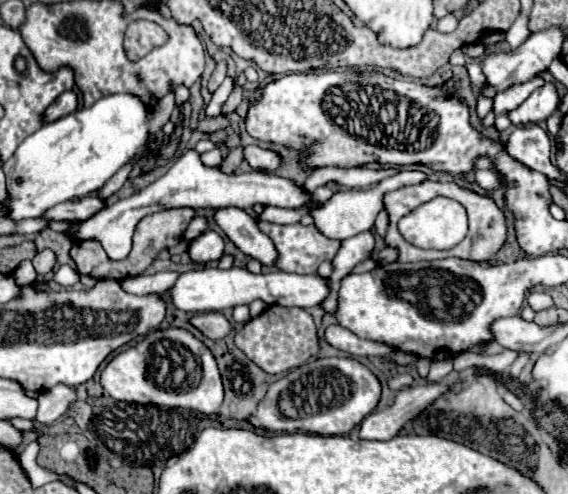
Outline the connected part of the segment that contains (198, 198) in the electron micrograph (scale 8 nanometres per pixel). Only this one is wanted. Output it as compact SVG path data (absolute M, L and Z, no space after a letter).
M186 150L170 168L168 172L146 186L144 190L138 190L136 194L122 198L114 204L106 204L102 212L96 212L90 220L86 222L52 222L50 228L58 230L62 234L74 234L78 240L98 240L102 242L106 254L112 260L124 260L132 248L132 234L134 226L148 214L160 212L164 208L180 208L188 206L194 210L204 210L204 208L252 208L254 204L264 204L264 206L280 206L280 208L300 208L310 202L310 194L306 194L300 186L296 186L290 180L284 180L280 176L272 176L266 172L248 172L248 174L224 174L218 168L208 168L200 162L200 156L196 150Z

